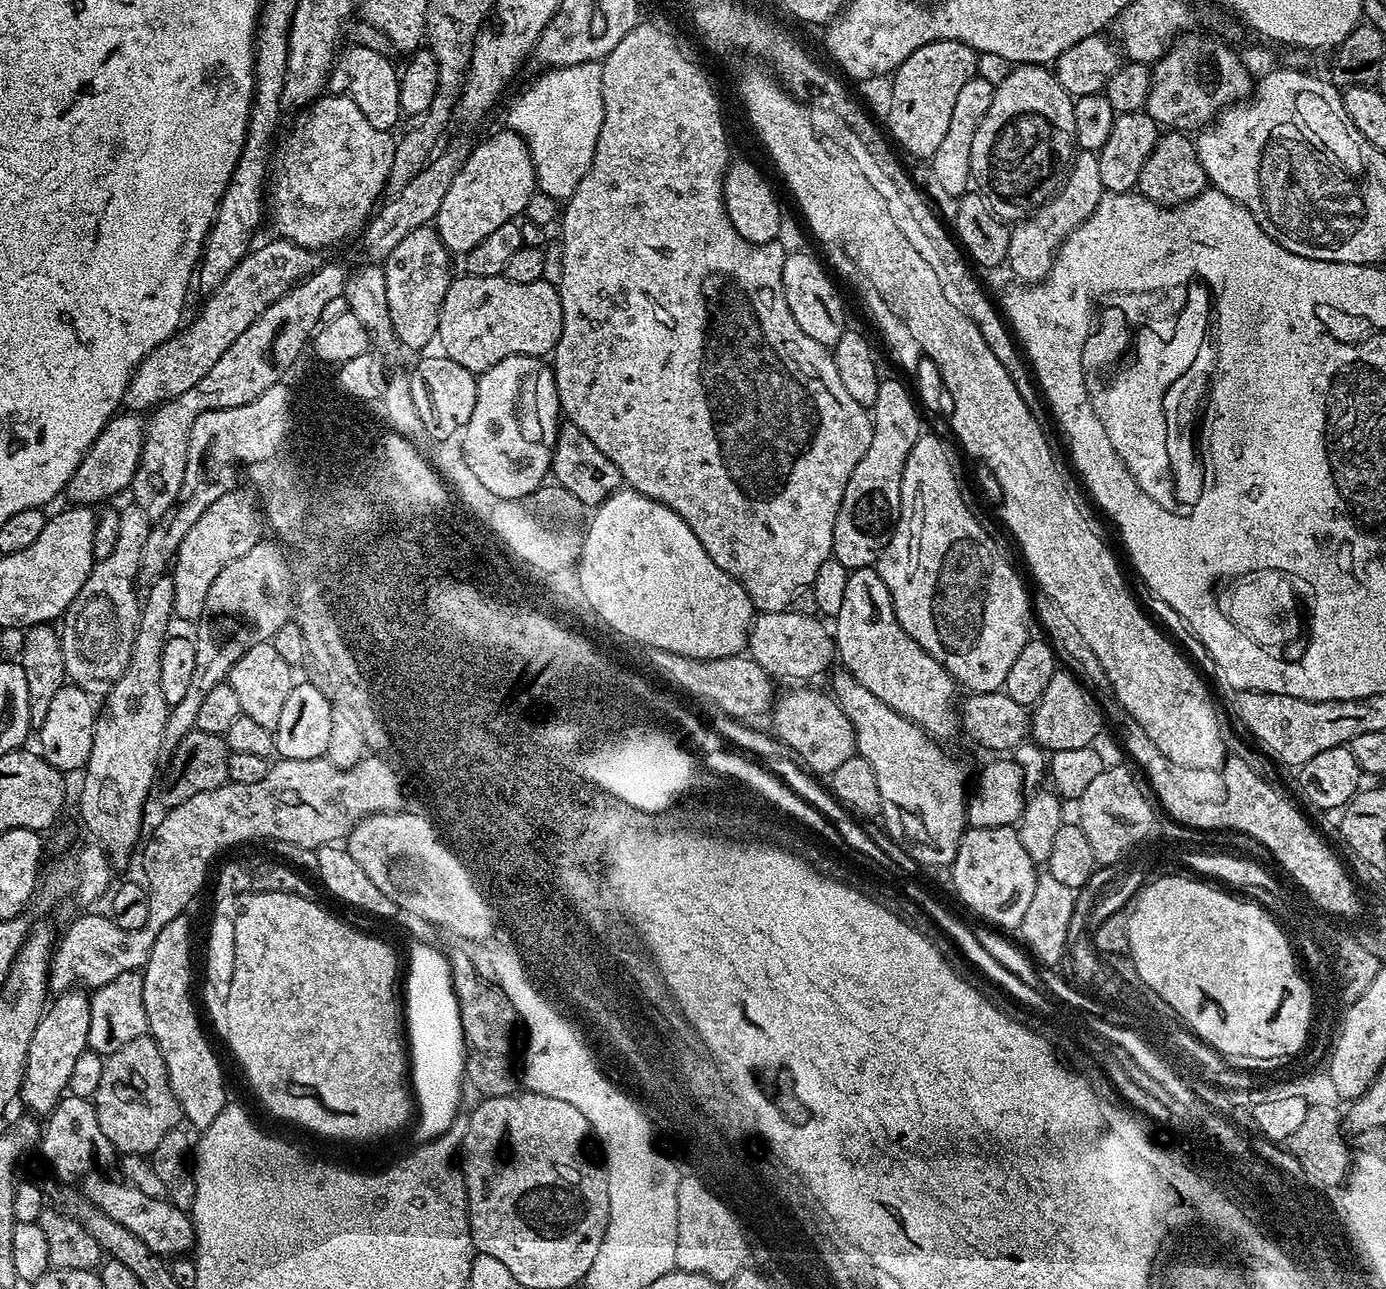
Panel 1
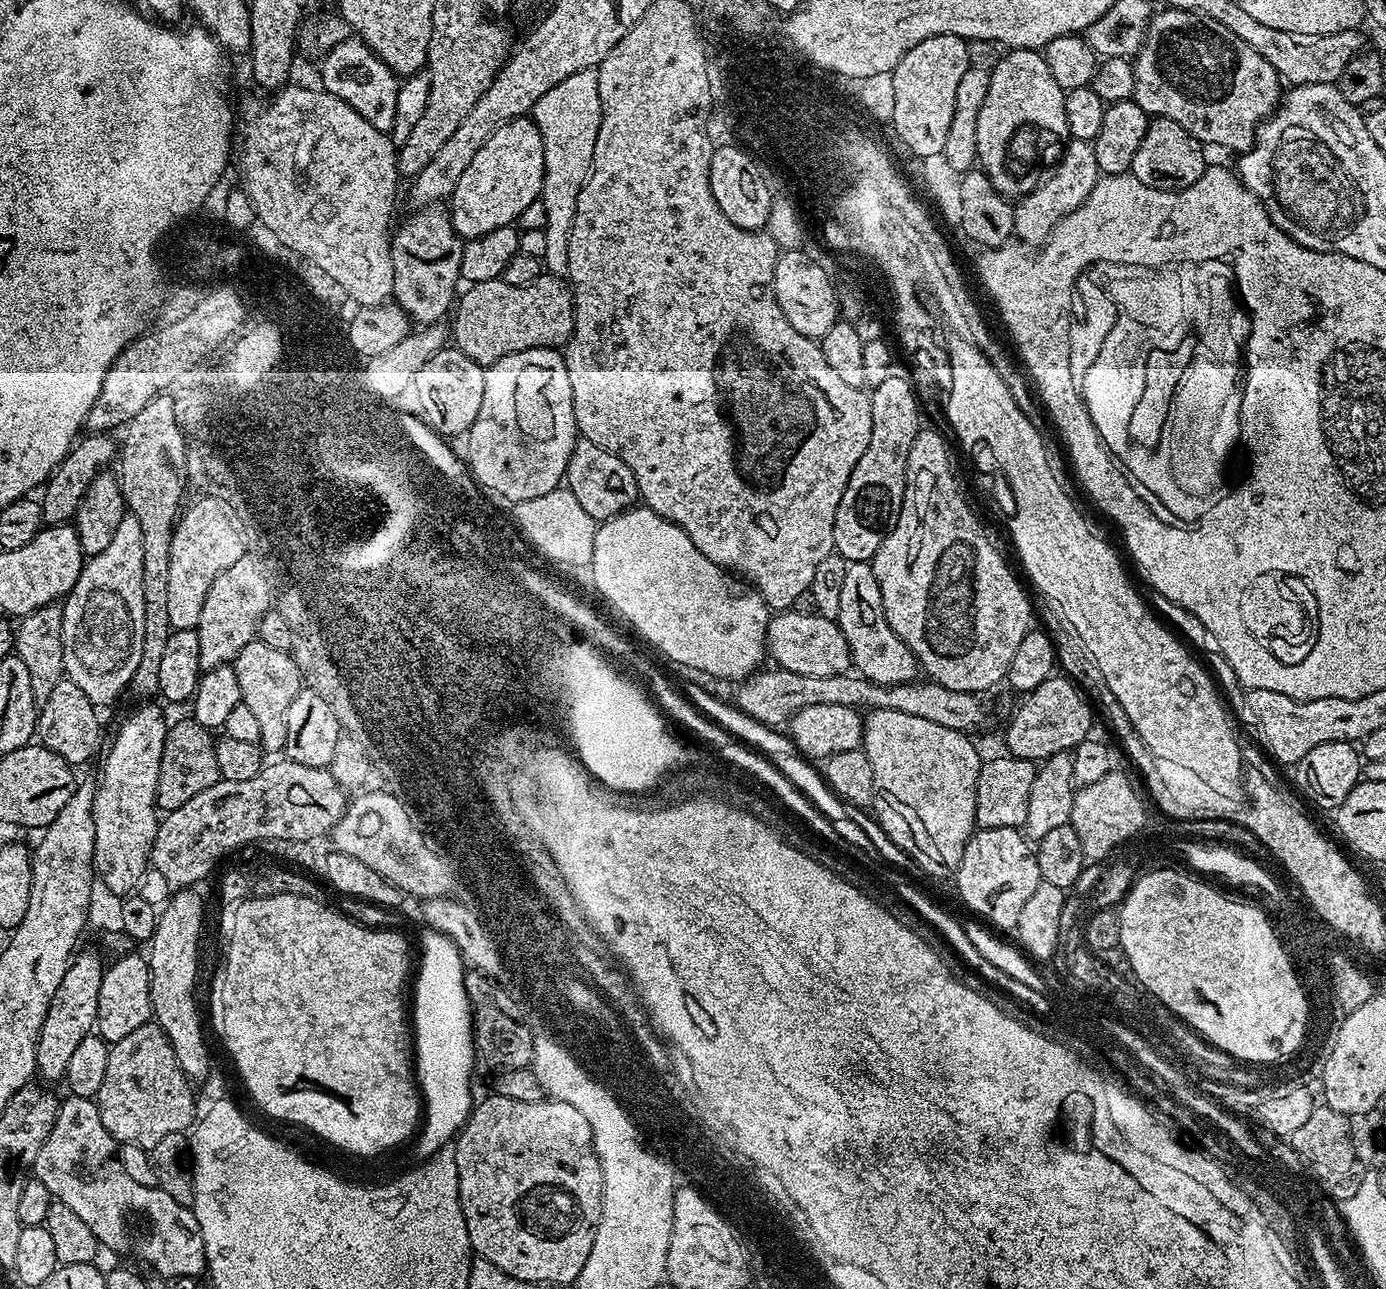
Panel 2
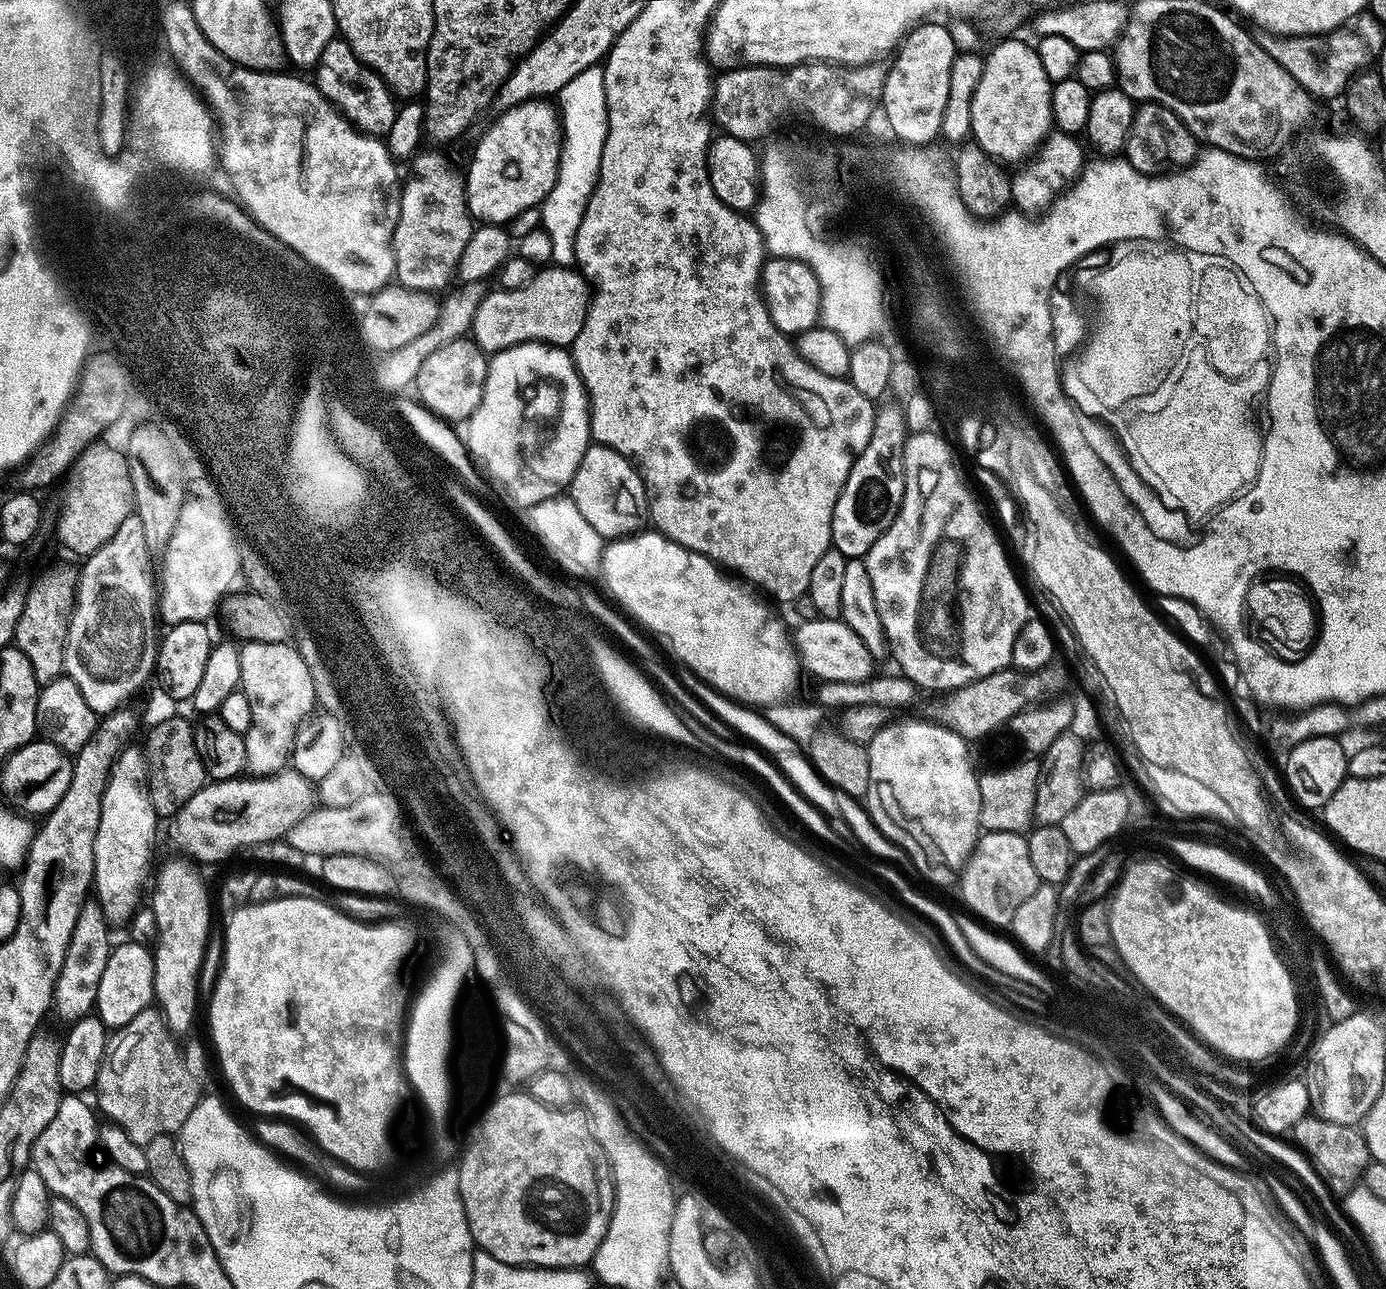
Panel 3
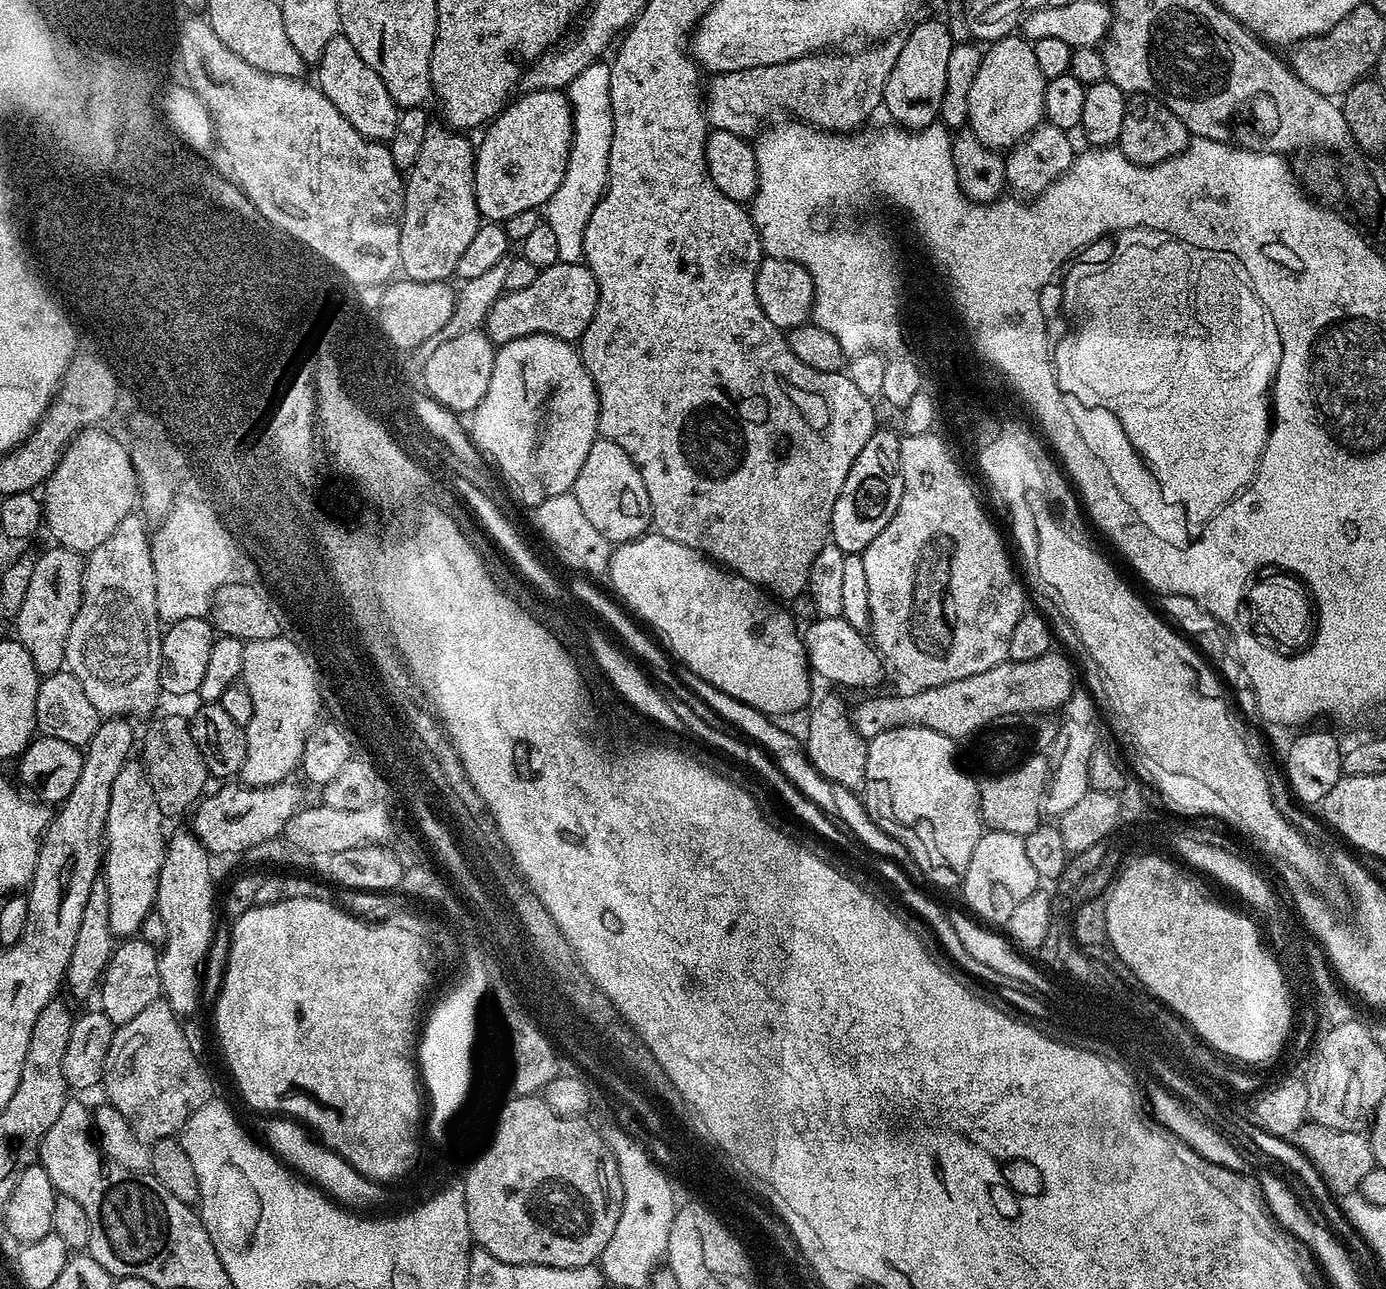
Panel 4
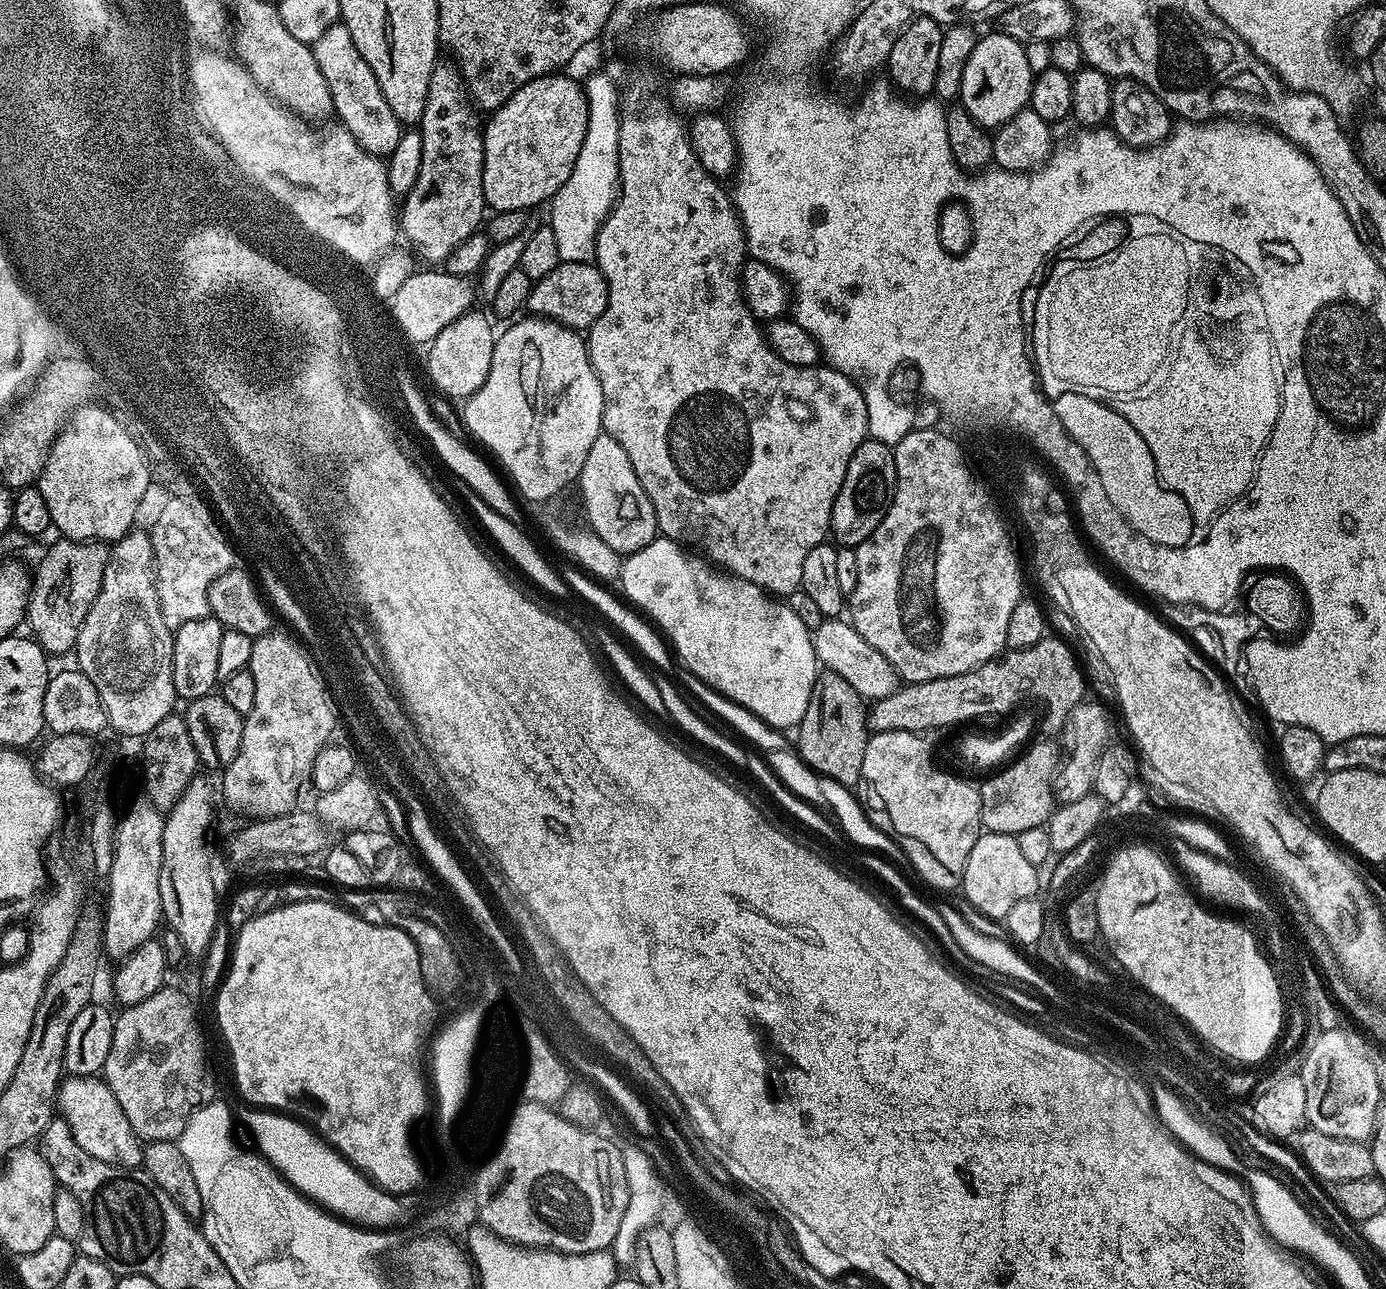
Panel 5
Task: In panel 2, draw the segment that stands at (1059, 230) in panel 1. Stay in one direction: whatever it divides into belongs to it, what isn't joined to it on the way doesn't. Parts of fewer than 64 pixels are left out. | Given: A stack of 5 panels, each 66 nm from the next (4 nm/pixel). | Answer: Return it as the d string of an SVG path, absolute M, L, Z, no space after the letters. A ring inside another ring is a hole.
M1069 139L1064 145L1064 153L1061 154L1056 167L1051 169L1047 179L1041 182L1030 195L1019 197L1015 201L1012 209L1014 236L1021 245L1045 244L1055 230L1057 222L1064 216L1069 216L1074 210L1078 210L1078 206L1082 206L1088 200L1090 190L1094 190L1097 180L1102 175L1098 158L1094 158L1092 145L1091 140Z

